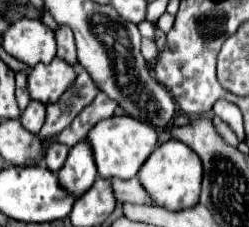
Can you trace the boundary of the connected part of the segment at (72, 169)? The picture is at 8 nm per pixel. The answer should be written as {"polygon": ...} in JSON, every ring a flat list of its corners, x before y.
{"polygon":[[81,141,75,147,71,147,65,165,57,173,57,179,63,191,75,195,75,199,79,199,83,193,89,191,89,187,97,179,97,171,95,171,91,147,87,147,87,143]]}

